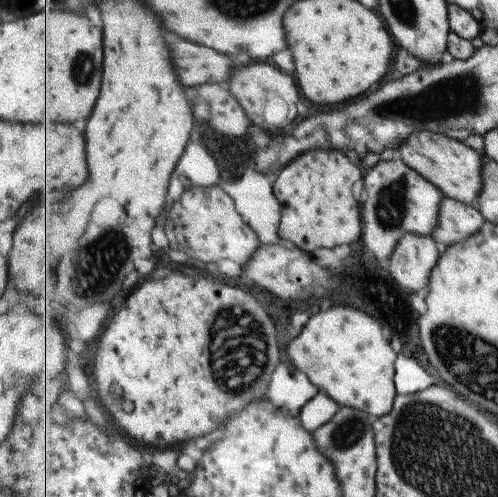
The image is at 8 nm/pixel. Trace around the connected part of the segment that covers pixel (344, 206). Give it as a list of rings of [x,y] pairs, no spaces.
[[[319,150],[299,156],[299,160],[291,162],[279,173],[275,182],[274,193],[283,210],[280,235],[308,253],[317,248],[337,248],[341,244],[357,242],[364,230],[353,186],[361,178],[359,166],[355,166],[341,150]]]

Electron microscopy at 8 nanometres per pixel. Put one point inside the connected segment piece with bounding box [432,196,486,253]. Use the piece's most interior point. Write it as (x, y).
(459, 221)

